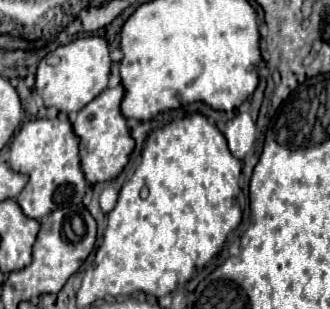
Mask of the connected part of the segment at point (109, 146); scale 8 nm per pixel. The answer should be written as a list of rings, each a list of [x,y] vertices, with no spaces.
[[[122,85],[114,89],[104,89],[94,101],[90,101],[82,111],[78,111],[78,117],[72,123],[72,129],[76,137],[80,139],[80,165],[90,185],[98,181],[114,179],[128,163],[128,157],[134,149],[134,139],[130,137],[126,119],[120,113],[122,97],[124,97]]]

